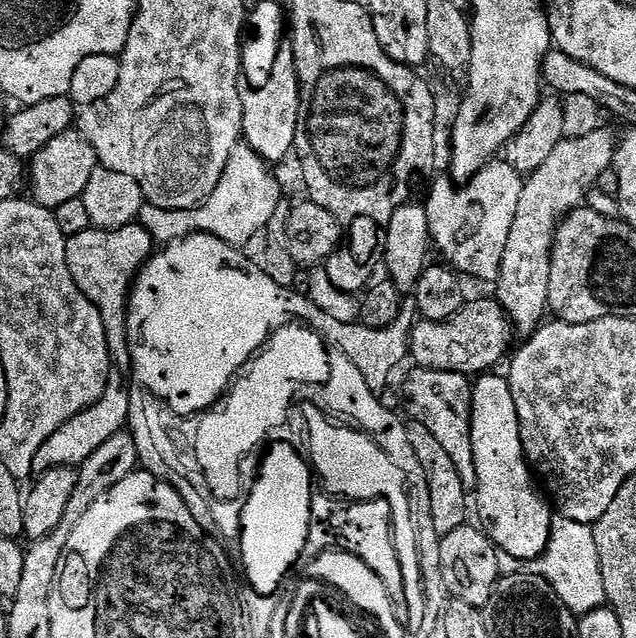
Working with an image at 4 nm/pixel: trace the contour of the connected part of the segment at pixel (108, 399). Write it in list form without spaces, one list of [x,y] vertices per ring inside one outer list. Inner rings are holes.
[[[117,372],[110,373],[109,383],[103,392],[103,396],[91,408],[79,412],[43,448],[39,448],[39,453],[35,455],[34,471],[44,472],[53,470],[57,466],[71,466],[79,468],[87,460],[87,456],[92,456],[101,445],[103,445],[110,436],[115,436],[120,430],[126,429],[129,420],[129,383],[130,379],[125,378]]]

